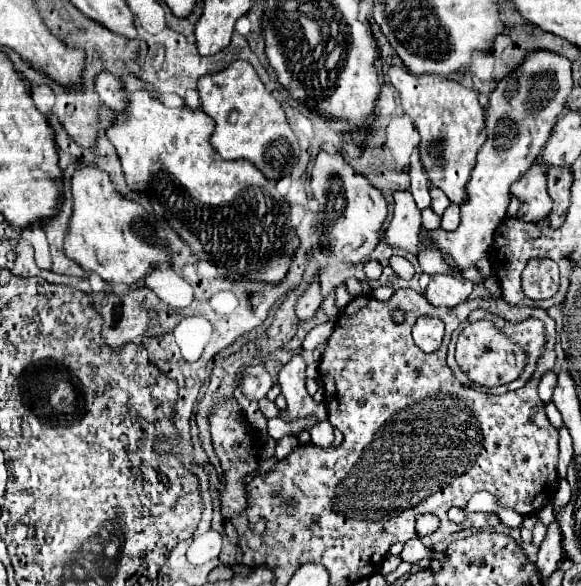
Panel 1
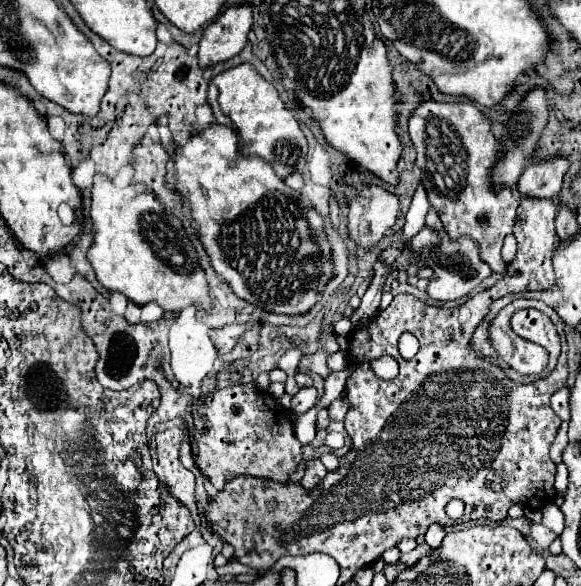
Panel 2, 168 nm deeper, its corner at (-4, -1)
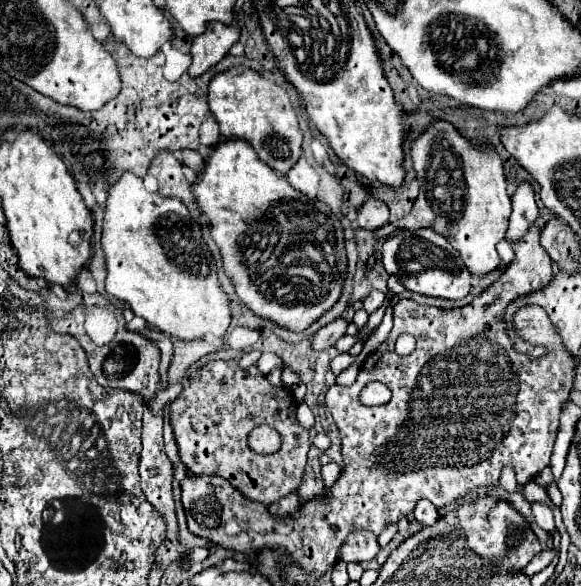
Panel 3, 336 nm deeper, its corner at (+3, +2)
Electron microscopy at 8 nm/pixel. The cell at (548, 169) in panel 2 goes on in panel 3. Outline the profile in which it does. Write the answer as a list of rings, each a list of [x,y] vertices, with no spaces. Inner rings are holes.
[[[520,181],[512,197],[512,215],[510,215],[510,229],[508,229],[506,241],[512,241],[524,235],[530,223],[536,221],[536,217],[538,217],[538,205],[536,205],[534,187],[528,181]]]

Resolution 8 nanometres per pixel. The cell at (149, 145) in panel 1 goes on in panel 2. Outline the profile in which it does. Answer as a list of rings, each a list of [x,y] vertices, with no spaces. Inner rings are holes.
[[[213,124],[213,126],[207,126],[205,130],[201,130],[199,134],[193,134],[185,146],[179,146],[177,144],[177,150],[175,154],[171,156],[171,162],[175,166],[175,176],[177,176],[177,192],[187,198],[191,202],[191,216],[199,222],[199,238],[211,258],[211,264],[213,264],[213,270],[233,288],[233,292],[243,298],[245,302],[261,308],[261,310],[267,310],[267,312],[275,312],[275,314],[289,314],[289,316],[297,316],[297,314],[307,314],[319,294],[325,290],[327,282],[335,276],[335,266],[333,266],[333,260],[331,260],[331,244],[327,240],[327,234],[325,234],[325,220],[321,214],[317,214],[313,208],[309,208],[299,192],[293,194],[293,190],[275,174],[275,170],[271,168],[271,164],[267,164],[265,160],[259,160],[255,156],[251,158],[243,158],[239,148],[237,148],[237,134],[233,132],[233,128],[227,128],[227,126],[219,126],[219,124]]]

